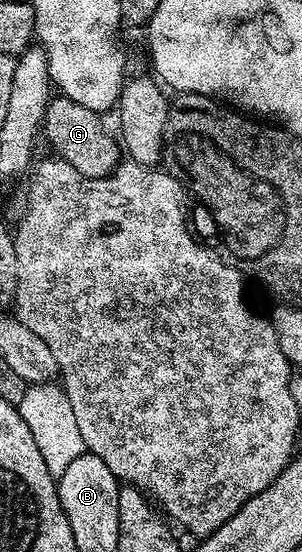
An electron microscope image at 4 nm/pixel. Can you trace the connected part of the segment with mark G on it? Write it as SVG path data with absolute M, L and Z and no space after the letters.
M63 96L53 97L44 113L42 134L45 139L48 137L49 144L56 149L53 150L55 157L70 164L70 168L78 168L78 172L87 178L105 178L122 161L121 143L112 139L111 132L104 127L100 118L103 117L97 111L82 108L82 104Z

